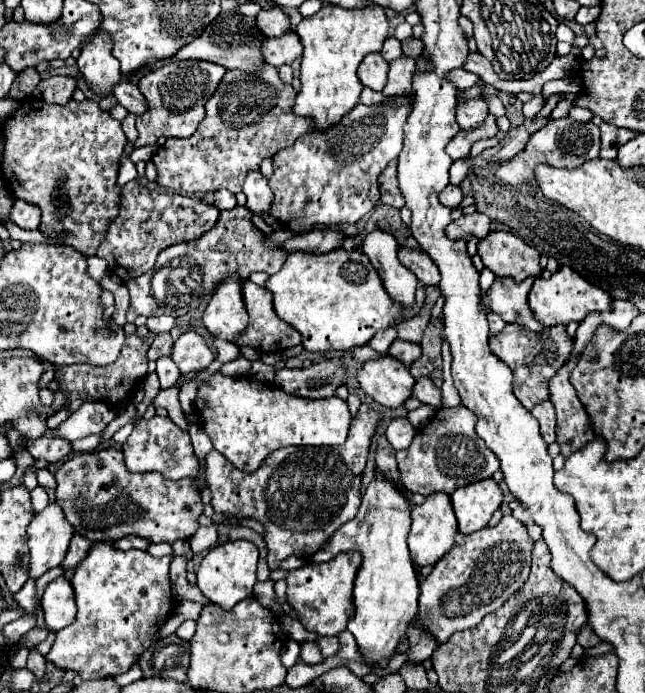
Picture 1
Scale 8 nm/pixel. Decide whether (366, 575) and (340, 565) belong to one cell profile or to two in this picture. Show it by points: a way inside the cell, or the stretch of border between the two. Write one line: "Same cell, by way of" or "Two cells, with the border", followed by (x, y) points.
Two cells, with the border (309, 561), (313, 564), (322, 564), (323, 562), (330, 562), (336, 555), (354, 551), (361, 555), (360, 566), (356, 573), (353, 588), (355, 613)

